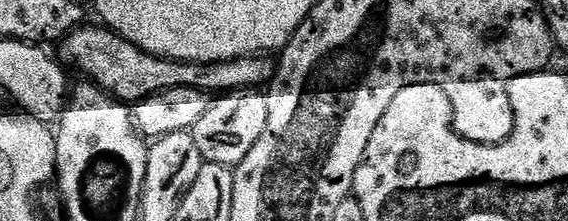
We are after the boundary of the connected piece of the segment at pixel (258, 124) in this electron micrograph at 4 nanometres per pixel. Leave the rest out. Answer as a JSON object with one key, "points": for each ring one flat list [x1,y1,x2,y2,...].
{"points":[[244,90,220,95,212,103,205,115,197,121,197,126,190,130,193,142,197,142,197,150,201,150,204,161,223,164,234,169,235,165,257,146,257,138,265,134,265,126,269,122,269,102,266,95,259,90]]}

